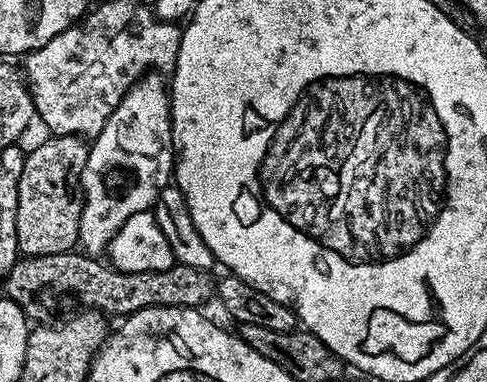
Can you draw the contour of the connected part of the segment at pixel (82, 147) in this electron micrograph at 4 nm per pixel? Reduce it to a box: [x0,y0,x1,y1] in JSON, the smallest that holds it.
[17,135,89,257]

